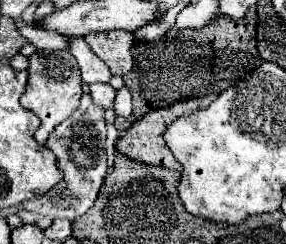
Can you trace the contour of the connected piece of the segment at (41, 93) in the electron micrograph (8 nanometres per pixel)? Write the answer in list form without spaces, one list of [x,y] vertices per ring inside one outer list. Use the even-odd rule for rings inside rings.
[[[66,49],[58,51],[36,51],[28,57],[28,87],[20,99],[22,107],[34,111],[40,115],[42,125],[36,131],[38,141],[46,141],[48,135],[54,131],[56,125],[60,125],[68,115],[72,115],[78,109],[82,95],[82,77],[80,67],[76,59],[72,59],[72,53]]]

